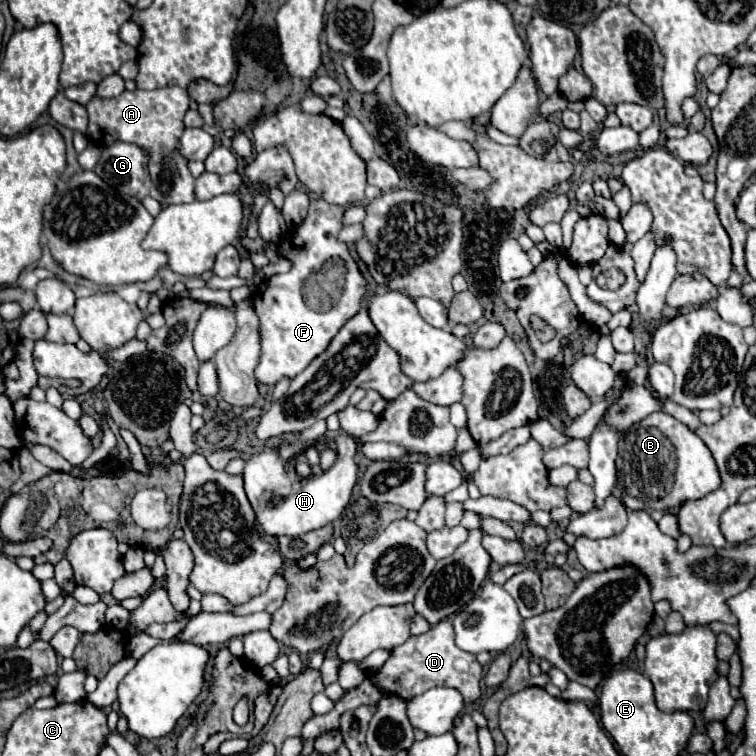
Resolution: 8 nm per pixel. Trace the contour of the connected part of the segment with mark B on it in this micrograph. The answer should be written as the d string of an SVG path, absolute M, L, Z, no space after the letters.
M658 410L644 420L630 426L628 432L622 434L618 442L618 480L622 484L622 502L630 510L678 510L686 500L696 500L706 496L708 492L714 492L720 488L720 474L716 468L716 462L712 458L712 452L706 448L702 438L686 428L680 420L666 414L664 410Z

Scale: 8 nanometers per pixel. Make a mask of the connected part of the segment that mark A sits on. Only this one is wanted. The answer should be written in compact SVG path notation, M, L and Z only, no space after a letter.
M166 86L166 88L158 88L158 90L152 90L152 92L146 92L146 90L134 90L134 92L122 92L120 96L116 98L110 98L110 100L104 100L104 98L98 98L94 96L88 104L86 104L86 110L88 110L88 116L90 116L90 124L88 124L88 138L96 144L102 142L114 142L116 138L118 140L126 140L126 142L134 142L134 136L142 136L140 140L140 146L146 148L146 152L150 152L150 178L152 178L152 186L150 186L150 196L154 200L160 202L162 208L166 206L172 206L172 204L184 204L184 202L194 202L196 196L194 196L194 178L190 176L190 170L186 166L186 160L180 156L178 152L178 136L182 134L184 130L184 124L182 124L182 116L186 114L188 110L188 92L184 88L178 88L178 86Z

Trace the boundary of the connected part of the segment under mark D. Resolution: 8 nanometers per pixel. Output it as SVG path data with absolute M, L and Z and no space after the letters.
M450 620L434 624L422 636L410 636L402 646L394 648L388 662L374 674L374 680L378 680L378 686L384 692L398 692L404 700L410 700L410 696L418 696L434 686L456 688L462 698L468 694L474 694L474 700L480 698L480 664L474 654L462 652L454 644L454 628Z

